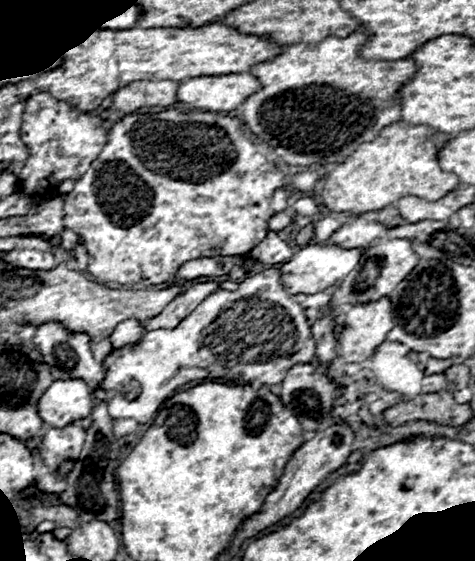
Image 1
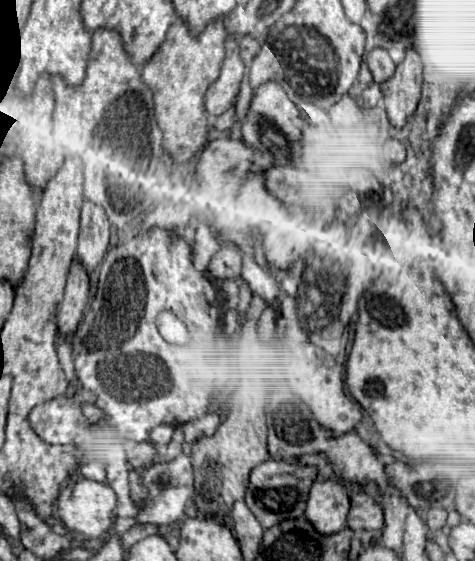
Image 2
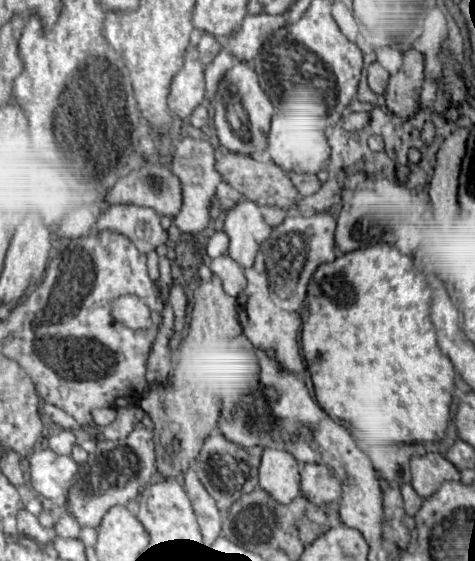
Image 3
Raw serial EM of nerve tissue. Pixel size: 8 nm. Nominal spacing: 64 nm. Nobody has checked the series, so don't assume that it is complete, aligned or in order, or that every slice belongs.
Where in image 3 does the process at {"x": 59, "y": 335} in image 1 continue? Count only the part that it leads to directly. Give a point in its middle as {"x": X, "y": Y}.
{"x": 228, "y": 472}

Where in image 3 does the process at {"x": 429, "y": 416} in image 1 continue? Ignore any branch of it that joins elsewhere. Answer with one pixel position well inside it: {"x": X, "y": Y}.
{"x": 402, "y": 98}

